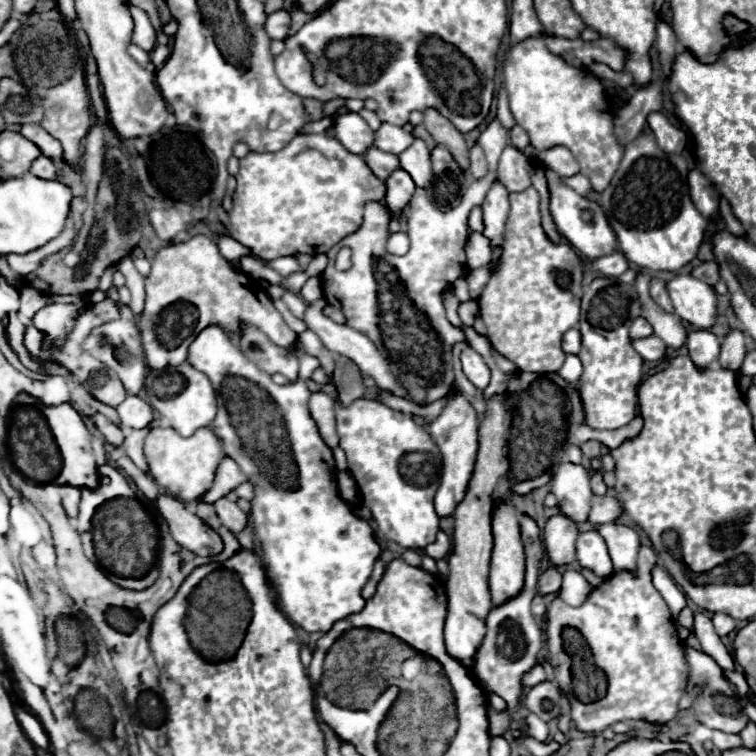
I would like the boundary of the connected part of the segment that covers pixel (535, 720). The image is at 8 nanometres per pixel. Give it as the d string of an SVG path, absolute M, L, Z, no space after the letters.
M529 713L527 715L527 733L531 735L531 737L535 737L537 741L547 741L547 737L549 737L549 729L547 729L547 723L545 721L541 721L537 715L533 715L533 713Z

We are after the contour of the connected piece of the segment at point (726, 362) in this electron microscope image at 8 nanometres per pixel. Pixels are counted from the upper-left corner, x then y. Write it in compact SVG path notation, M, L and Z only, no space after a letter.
M733 329L725 341L721 343L721 353L719 353L719 363L721 367L725 369L731 369L731 371L737 371L739 375L739 369L741 369L741 363L747 355L747 345L745 345L745 335L737 329Z

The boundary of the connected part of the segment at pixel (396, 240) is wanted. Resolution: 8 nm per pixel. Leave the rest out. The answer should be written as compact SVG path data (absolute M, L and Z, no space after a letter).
M393 233L387 241L387 249L395 255L405 255L409 251L409 237L407 233Z

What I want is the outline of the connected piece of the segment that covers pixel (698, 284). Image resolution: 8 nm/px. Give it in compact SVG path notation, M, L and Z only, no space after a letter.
M677 275L669 281L669 295L675 313L695 329L711 329L717 319L717 293L711 285L691 275Z

